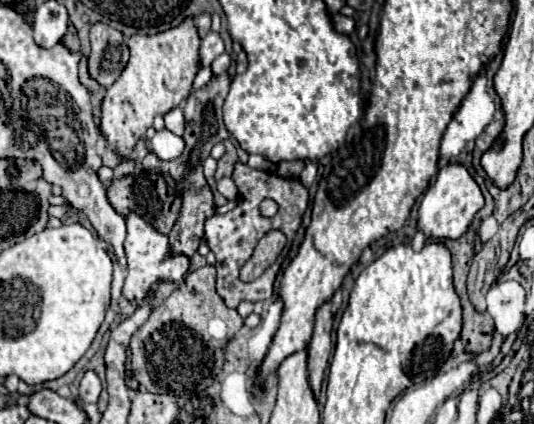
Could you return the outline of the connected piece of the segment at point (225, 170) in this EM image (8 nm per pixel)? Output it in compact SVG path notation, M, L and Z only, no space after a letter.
M226 139L224 141L224 145L226 145L226 153L218 159L218 169L216 169L216 179L220 179L220 177L230 177L232 173L234 173L234 165L238 163L238 155L236 155L236 147L234 147L234 143L230 141L230 139Z

